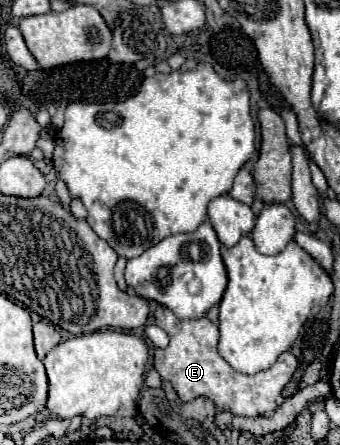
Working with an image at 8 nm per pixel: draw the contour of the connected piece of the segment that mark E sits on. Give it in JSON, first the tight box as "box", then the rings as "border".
{"box":[154,308,298,416],"border":[[[158,308],[154,312],[154,322],[170,336],[170,344],[164,350],[154,350],[154,368],[168,380],[180,402],[192,402],[198,396],[204,396],[216,404],[216,410],[228,410],[236,416],[266,416],[272,414],[278,406],[278,398],[282,388],[292,378],[298,362],[290,352],[280,354],[280,358],[268,368],[258,374],[246,376],[236,372],[216,350],[218,344],[218,326],[208,318],[194,318],[194,320],[180,320],[168,308]]]}

